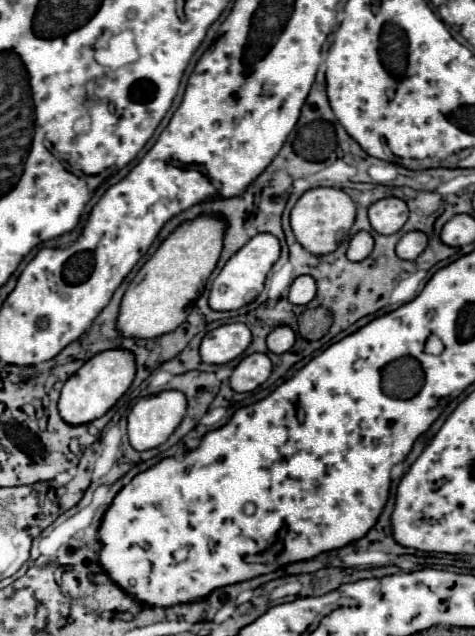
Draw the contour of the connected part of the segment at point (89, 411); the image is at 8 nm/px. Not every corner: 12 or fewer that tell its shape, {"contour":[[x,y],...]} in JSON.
{"contour":[[101,351],[65,381],[69,425],[99,419],[135,379],[133,351]]}

